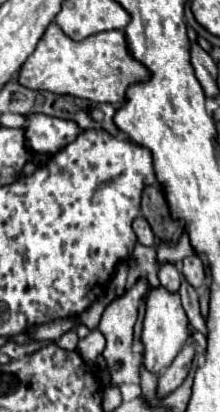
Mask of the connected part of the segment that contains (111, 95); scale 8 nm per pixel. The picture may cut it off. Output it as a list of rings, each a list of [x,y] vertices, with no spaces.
[[[51,23],[43,33],[37,49],[23,63],[19,71],[19,83],[27,89],[65,93],[71,97],[95,101],[95,103],[121,103],[129,83],[145,81],[149,71],[127,53],[123,31],[95,33],[83,41],[71,41],[57,23]]]

